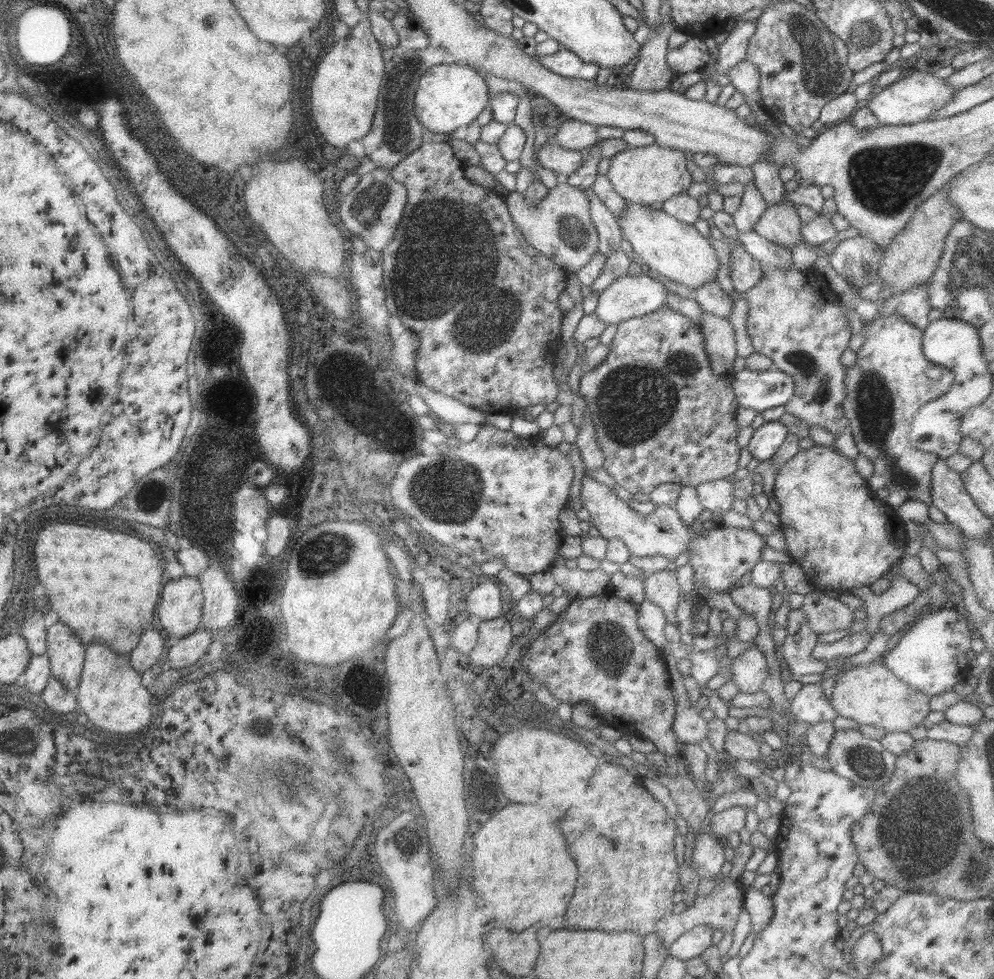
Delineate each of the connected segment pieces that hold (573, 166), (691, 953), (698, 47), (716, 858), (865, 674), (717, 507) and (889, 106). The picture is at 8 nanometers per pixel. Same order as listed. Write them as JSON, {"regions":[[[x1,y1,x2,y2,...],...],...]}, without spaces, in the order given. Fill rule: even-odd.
{"regions":[[[550,137,546,145,536,151,537,164,542,168,554,171,560,179,570,176,576,169,580,169,582,164,582,154,578,151,566,150,562,148,556,139]],[[706,924,696,926,678,937,668,947,667,954,684,961,700,957,712,945,713,932,714,929]],[[689,36,681,46,669,49,667,63,677,75,687,72,702,71,710,60,709,50,706,44,698,37]],[[700,834,695,838,694,853,692,854,693,870,699,878,717,878,725,863,722,840,712,834]],[[875,660,871,663,848,666,839,673,830,696,830,704,850,722,882,727,887,733,905,732,921,726,930,710,930,697,918,689,910,687,894,676,884,663]],[[727,479,702,483,696,487,696,492,707,516,713,514,724,516,731,510,736,500,733,496,733,483]],[[914,64,909,76,902,80,897,79,887,87,875,91,873,97,863,105,867,106,868,110,878,119,878,124,893,127,928,120,928,116,952,101,954,93,956,90,946,86,944,79,938,78]]]}

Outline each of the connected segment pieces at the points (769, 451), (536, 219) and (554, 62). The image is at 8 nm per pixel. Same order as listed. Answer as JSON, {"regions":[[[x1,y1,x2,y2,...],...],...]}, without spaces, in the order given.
{"regions":[[[778,421,765,422,754,431,747,448,756,460,771,459,787,438,788,429]],[[560,180,548,191,544,200,534,206,528,204,523,194,516,191,509,192,504,199,516,228,526,242,540,254,551,258,567,274,578,271,598,252,598,236,591,221,589,198,580,188,568,186]],[[560,48,558,52,554,52,550,56,536,55,536,57,544,67,569,79,594,81,598,74,599,66,597,64,586,63,566,48]]]}

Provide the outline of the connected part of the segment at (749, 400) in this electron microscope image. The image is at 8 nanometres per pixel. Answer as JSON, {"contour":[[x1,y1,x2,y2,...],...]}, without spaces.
{"contour":[[777,369,767,372,740,370,730,375,733,392,739,407,750,408,758,414,772,407,785,406,795,394,795,383,791,376]]}

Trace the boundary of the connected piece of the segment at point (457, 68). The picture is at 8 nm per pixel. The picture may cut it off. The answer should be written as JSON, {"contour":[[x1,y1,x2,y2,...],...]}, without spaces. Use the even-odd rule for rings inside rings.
{"contour":[[448,61,428,68,417,86,414,95,416,118,424,128,436,134,453,133,468,126,481,116,490,100,484,76,475,68,461,63]]}

